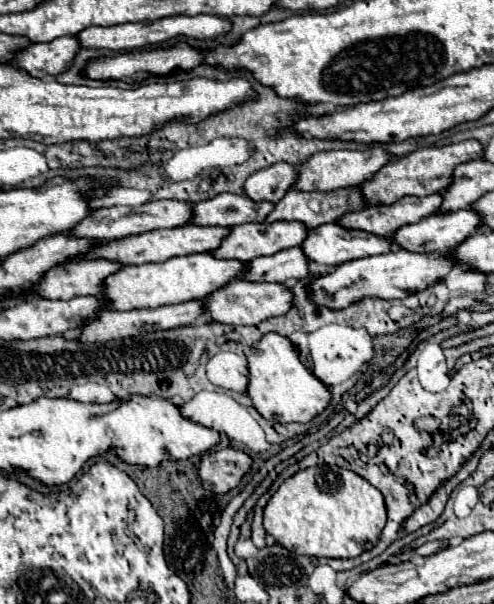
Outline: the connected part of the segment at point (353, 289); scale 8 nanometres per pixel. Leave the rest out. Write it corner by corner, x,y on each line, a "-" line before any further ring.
399,248
399,250
387,252
387,256
367,256
367,258
347,260
343,264
337,264
333,272
313,278
305,290
307,290
307,298
313,304
325,306
331,310
343,310
363,298
381,298
381,300
405,298
427,286
433,286
451,268
453,268
453,262
451,258
447,258
447,254
427,258
423,254
413,254

